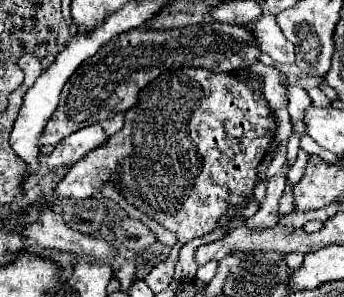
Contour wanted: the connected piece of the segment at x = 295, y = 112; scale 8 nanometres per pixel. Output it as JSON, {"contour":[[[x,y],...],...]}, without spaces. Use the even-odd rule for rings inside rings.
{"contour":[[[281,75],[281,83],[287,85],[287,95],[289,95],[289,103],[287,103],[287,109],[289,109],[289,115],[295,119],[295,135],[299,133],[305,133],[305,125],[303,125],[303,111],[305,107],[311,105],[311,99],[307,95],[305,89],[297,87],[297,85],[291,85],[287,81],[285,75]]]}

